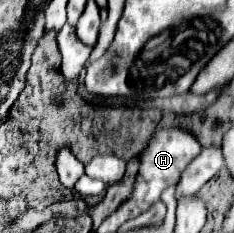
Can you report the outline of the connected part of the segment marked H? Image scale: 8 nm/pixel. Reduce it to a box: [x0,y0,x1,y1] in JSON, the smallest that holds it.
[133,129,201,217]

